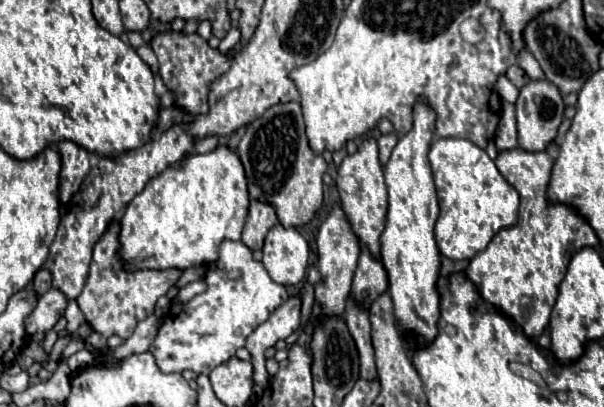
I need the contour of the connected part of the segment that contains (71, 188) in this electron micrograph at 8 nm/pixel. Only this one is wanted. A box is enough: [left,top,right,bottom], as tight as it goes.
[56,140,90,202]

